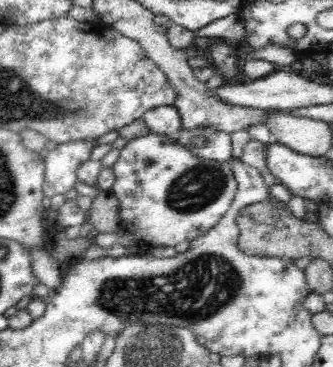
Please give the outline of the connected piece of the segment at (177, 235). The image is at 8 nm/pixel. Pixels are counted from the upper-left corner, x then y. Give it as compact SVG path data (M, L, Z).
M150 132L148 135L128 141L119 149L120 157L111 167L116 181L110 190L120 200L121 229L134 236L136 243L148 243L153 247L174 247L178 243L192 242L205 235L227 213L237 193L231 163L199 159L184 146L178 145L173 136Z

